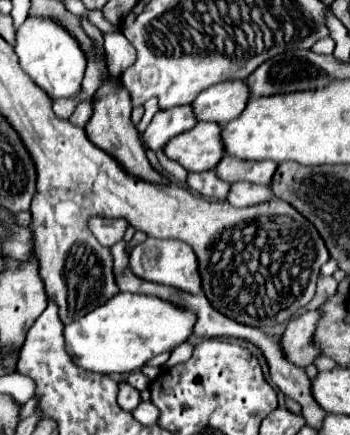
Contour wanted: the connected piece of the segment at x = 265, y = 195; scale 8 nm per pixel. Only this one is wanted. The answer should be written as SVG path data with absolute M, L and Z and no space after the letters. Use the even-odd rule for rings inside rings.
M237 182L231 186L231 192L227 196L227 202L233 206L253 206L273 200L275 194L269 186L249 184L249 182Z

